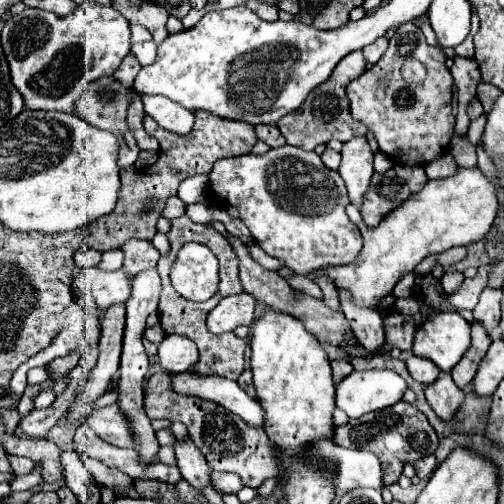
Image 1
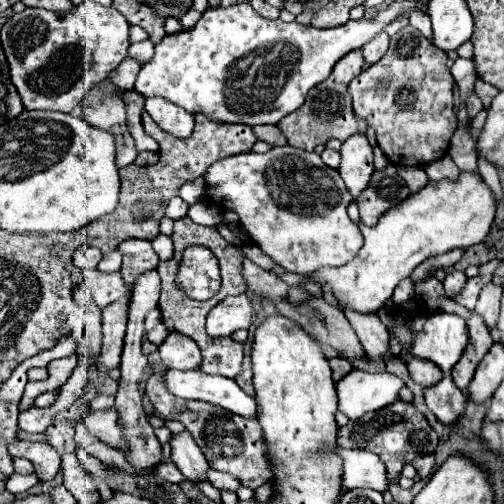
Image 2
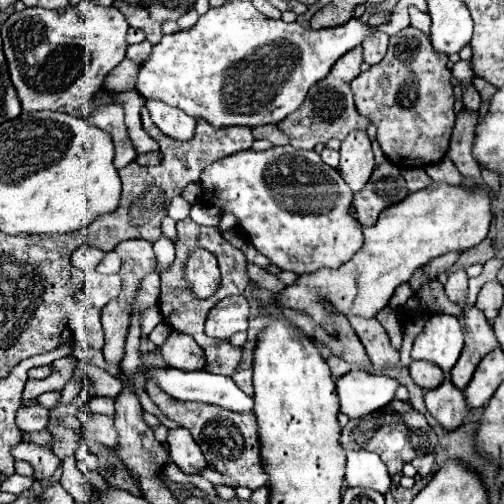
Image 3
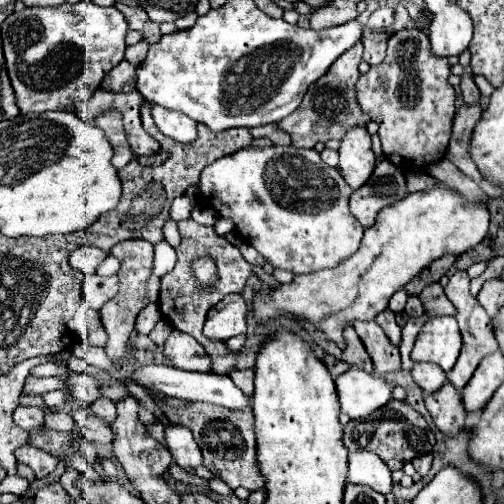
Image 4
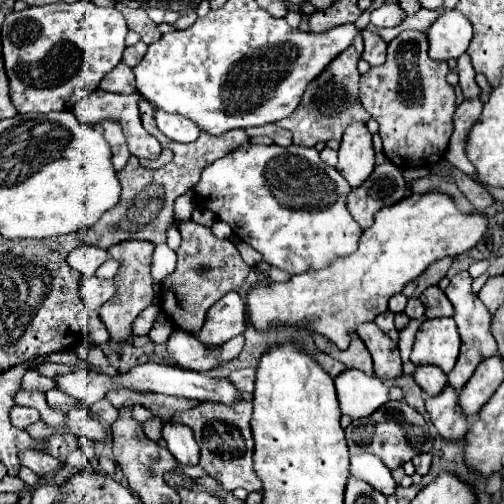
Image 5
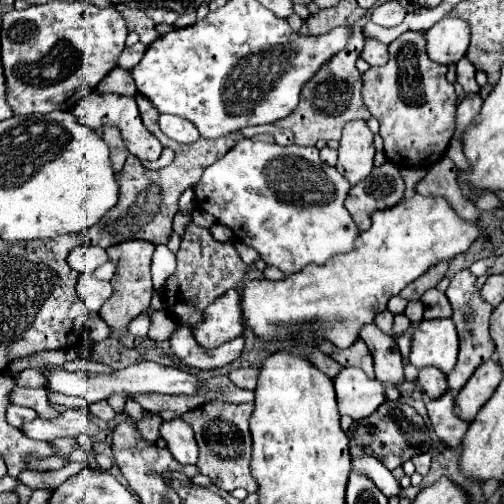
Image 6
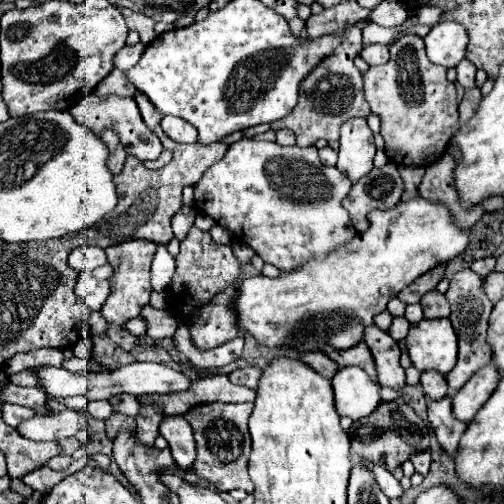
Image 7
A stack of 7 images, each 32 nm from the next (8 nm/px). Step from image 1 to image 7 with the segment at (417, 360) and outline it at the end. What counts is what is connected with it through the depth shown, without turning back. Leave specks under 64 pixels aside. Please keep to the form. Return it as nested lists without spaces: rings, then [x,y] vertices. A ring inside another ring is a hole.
[[[432,370],[422,372],[420,384],[422,384],[422,388],[424,388],[424,392],[426,392],[426,396],[430,400],[442,400],[442,398],[446,398],[450,394],[448,384],[446,384],[446,380],[444,380],[444,376],[440,372],[432,372]]]

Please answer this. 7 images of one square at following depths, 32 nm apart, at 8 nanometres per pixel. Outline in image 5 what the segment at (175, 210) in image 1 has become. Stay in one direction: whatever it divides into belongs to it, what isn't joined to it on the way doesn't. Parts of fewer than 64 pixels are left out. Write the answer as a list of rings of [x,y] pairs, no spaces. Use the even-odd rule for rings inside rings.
[[[188,190],[186,194],[182,194],[178,200],[176,200],[176,218],[182,218],[182,220],[188,220],[190,214],[194,210],[194,194]]]

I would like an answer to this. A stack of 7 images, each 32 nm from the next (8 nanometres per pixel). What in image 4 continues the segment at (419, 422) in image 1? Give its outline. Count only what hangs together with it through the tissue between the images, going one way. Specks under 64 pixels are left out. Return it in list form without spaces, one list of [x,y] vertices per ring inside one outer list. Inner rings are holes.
[[[390,400],[384,408],[378,408],[374,414],[370,414],[364,420],[350,420],[344,428],[344,444],[350,452],[356,450],[368,450],[382,458],[382,462],[394,472],[400,470],[406,462],[410,462],[416,456],[428,454],[434,448],[434,432],[428,428],[426,420],[410,408],[406,402]]]

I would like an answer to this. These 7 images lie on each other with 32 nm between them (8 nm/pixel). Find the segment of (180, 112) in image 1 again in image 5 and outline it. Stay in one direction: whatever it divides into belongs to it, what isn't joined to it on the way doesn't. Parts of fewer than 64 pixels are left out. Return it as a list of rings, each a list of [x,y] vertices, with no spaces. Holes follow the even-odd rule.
[[[156,112],[156,122],[158,128],[174,142],[194,142],[200,136],[200,130],[196,128],[196,124],[192,124],[192,120],[188,118],[180,118],[176,114],[168,114],[168,112]]]

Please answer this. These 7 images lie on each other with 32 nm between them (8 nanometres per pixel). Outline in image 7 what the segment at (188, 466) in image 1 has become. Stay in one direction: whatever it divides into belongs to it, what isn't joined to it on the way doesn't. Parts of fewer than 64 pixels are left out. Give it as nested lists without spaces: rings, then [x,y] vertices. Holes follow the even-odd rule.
[[[182,414],[174,416],[164,416],[160,424],[160,434],[168,440],[172,458],[180,468],[192,466],[192,460],[196,458],[196,446],[192,440],[192,428],[184,420]]]

